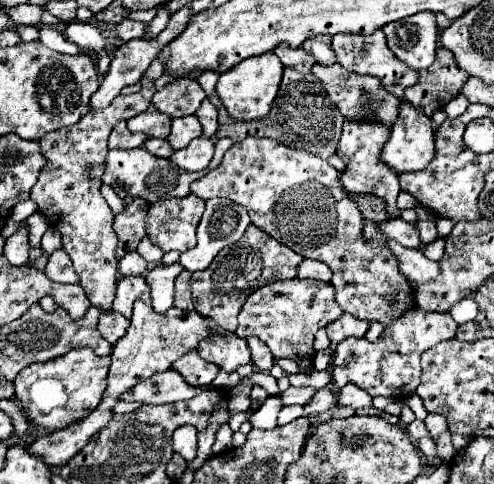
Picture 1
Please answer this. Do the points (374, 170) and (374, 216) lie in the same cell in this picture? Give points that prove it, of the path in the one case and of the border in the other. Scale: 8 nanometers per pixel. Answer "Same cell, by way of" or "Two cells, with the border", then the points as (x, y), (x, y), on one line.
Two cells, with the border (348, 193), (369, 193), (374, 194), (379, 198), (382, 198), (387, 203), (387, 208), (388, 211), (390, 211), (391, 216)

